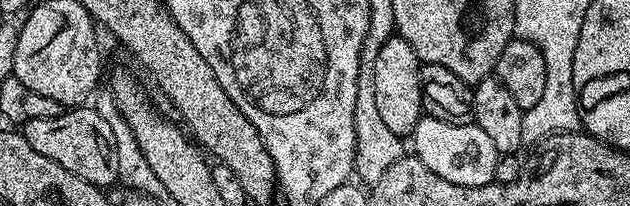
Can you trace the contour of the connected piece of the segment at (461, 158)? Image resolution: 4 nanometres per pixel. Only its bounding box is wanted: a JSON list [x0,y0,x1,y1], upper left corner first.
[412,117,499,185]

